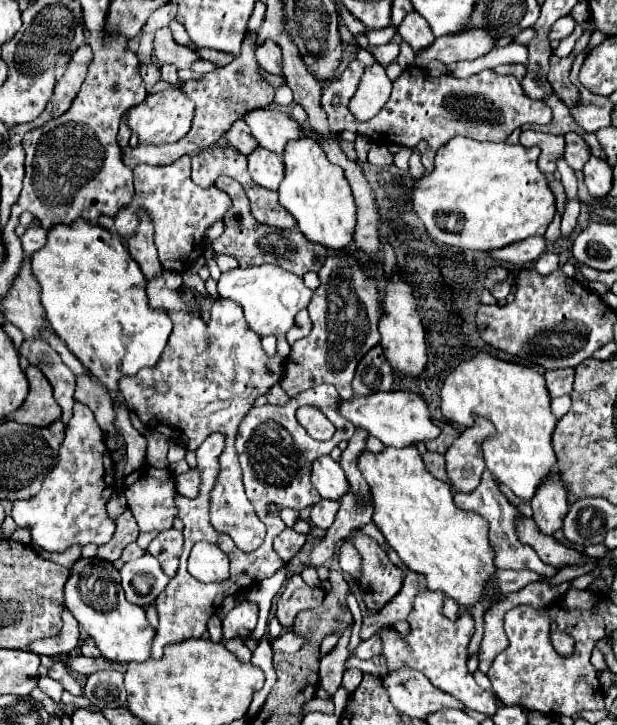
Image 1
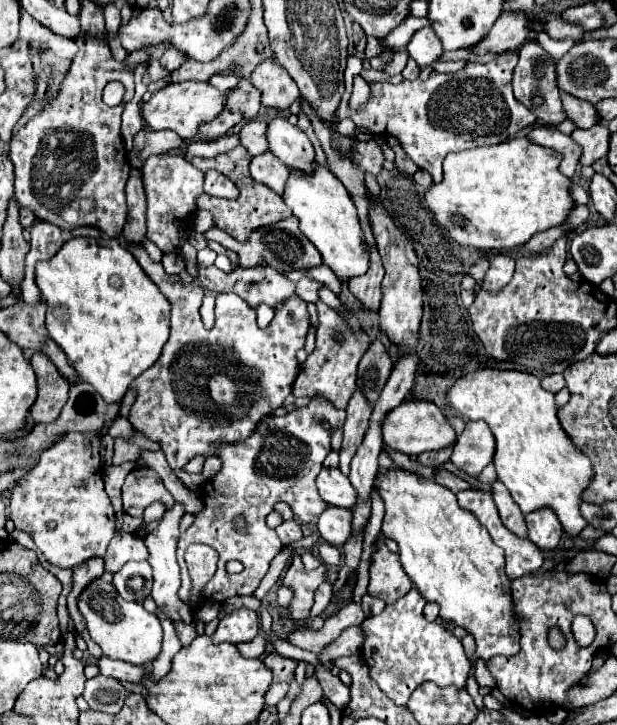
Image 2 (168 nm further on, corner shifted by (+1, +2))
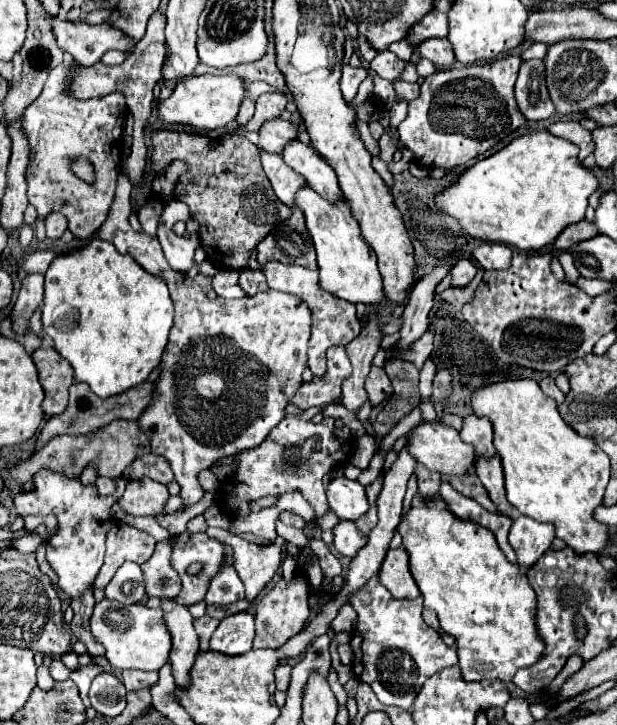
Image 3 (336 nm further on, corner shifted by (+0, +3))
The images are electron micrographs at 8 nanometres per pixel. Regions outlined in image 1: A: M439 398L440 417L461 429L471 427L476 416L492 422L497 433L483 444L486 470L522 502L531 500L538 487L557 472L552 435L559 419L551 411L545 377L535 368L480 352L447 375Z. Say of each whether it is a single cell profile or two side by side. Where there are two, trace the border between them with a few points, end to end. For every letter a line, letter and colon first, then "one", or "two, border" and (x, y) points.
A: one

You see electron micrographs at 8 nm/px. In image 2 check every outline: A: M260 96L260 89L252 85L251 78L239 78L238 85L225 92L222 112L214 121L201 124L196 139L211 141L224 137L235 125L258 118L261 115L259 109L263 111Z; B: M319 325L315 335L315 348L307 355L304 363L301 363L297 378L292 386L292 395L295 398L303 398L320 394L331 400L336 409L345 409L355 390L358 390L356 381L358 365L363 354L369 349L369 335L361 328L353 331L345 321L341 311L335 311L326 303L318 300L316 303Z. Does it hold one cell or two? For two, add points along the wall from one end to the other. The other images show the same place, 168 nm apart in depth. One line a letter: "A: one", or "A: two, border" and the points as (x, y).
A: one
B: one

